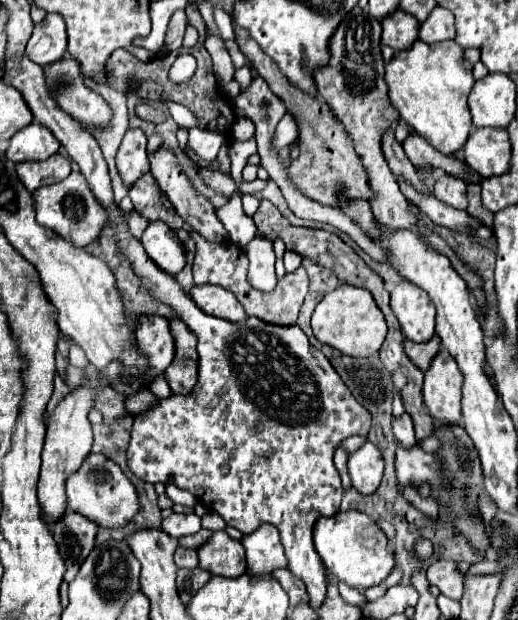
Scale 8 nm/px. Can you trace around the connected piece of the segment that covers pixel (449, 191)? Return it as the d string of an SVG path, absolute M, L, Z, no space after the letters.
M442 174L438 180L436 180L436 186L434 186L434 196L438 196L438 200L454 206L454 208L460 208L460 210L466 210L466 182L462 178L456 178L456 176L450 176L450 174Z

